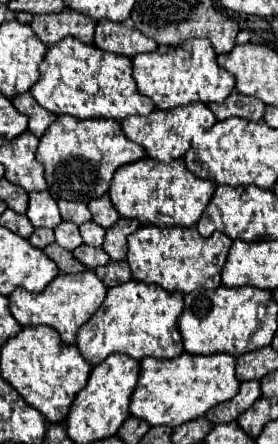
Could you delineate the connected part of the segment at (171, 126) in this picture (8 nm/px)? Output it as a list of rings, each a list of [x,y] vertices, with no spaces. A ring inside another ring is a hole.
[[[187,104],[179,106],[175,110],[153,110],[149,116],[131,116],[121,122],[121,128],[125,136],[139,146],[145,148],[145,154],[159,162],[173,162],[177,158],[183,158],[185,152],[193,146],[209,128],[217,122],[213,112],[203,104]]]

